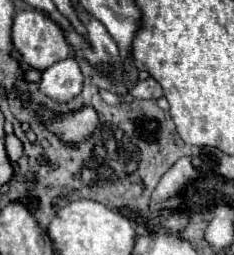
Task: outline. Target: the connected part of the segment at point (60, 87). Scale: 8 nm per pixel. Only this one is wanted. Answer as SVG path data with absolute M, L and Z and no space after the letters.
M67 57L41 73L39 91L57 103L69 103L81 93L83 75L75 57Z

